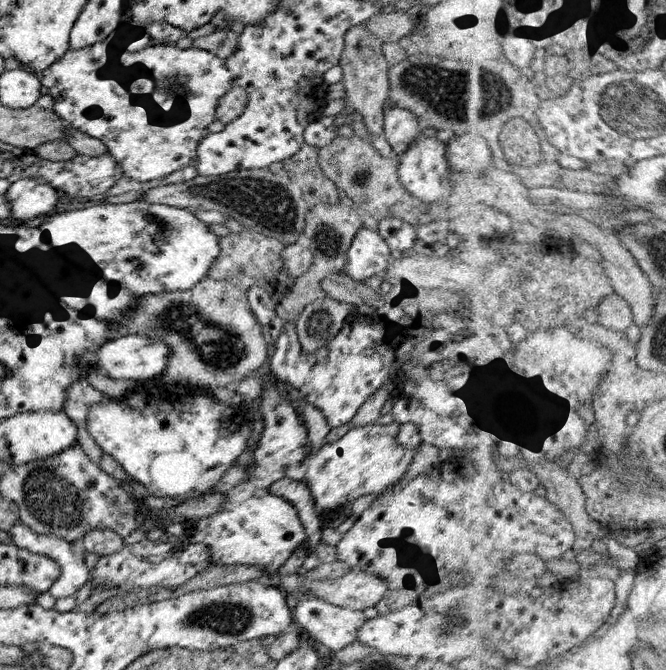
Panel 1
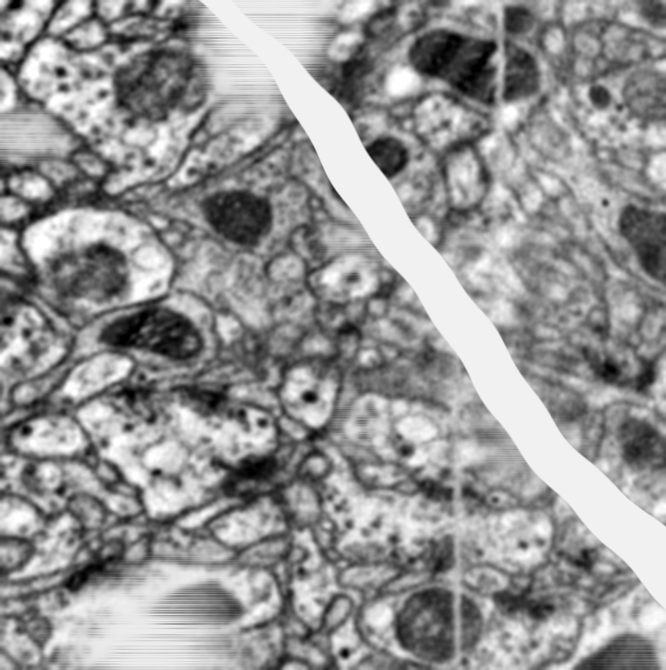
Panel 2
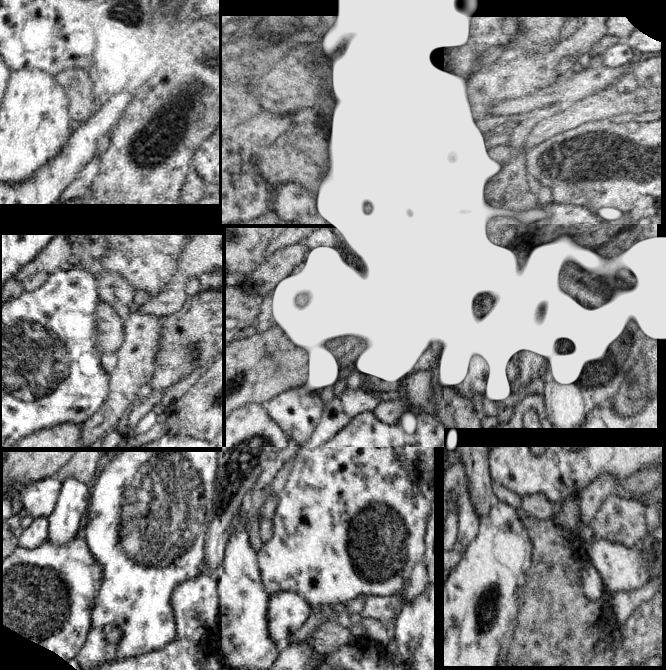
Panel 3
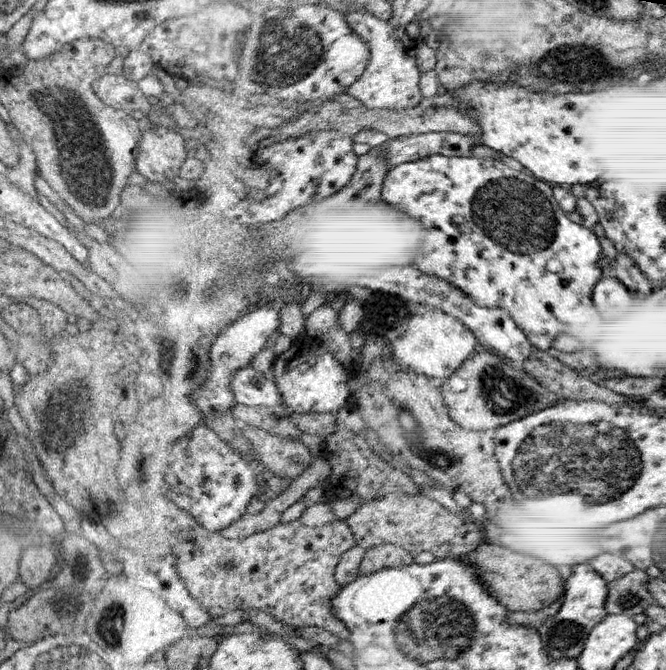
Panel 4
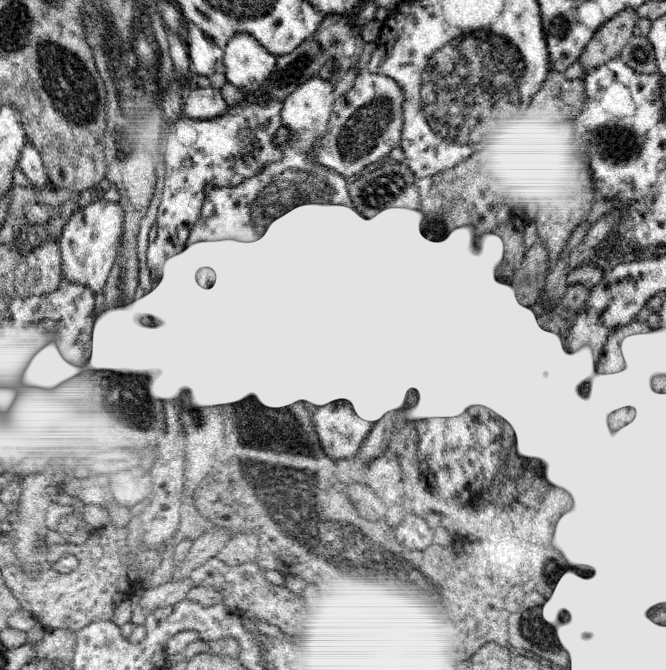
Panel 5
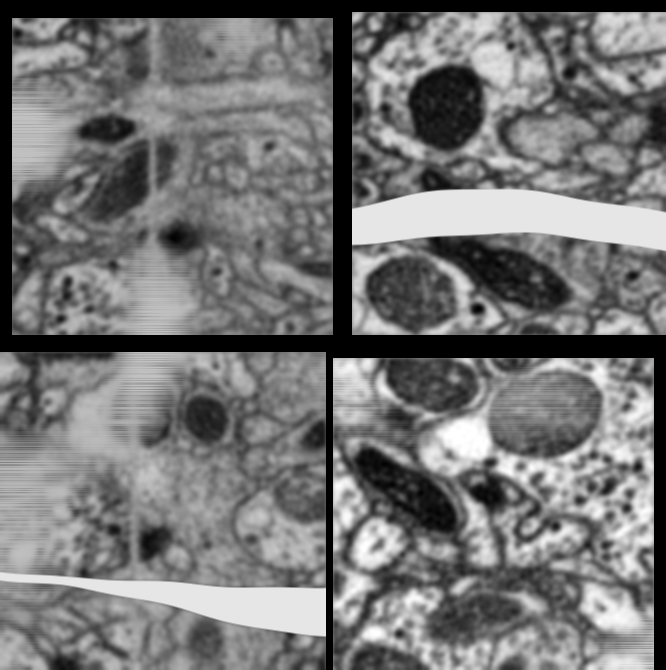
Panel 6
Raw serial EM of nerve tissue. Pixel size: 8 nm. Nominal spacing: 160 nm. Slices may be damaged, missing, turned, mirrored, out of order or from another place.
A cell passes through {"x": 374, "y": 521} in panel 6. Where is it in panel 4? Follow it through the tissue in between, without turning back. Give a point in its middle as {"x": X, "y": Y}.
{"x": 493, "y": 228}

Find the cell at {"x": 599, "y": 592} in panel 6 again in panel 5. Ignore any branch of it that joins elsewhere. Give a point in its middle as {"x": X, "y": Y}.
{"x": 89, "y": 246}

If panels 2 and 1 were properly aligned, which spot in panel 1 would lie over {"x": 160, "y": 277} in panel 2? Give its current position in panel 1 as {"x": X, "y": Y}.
{"x": 186, "y": 261}

